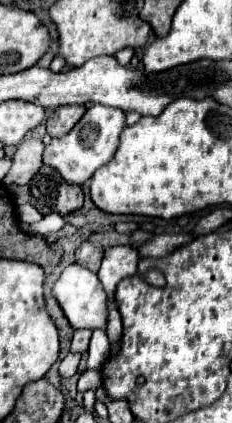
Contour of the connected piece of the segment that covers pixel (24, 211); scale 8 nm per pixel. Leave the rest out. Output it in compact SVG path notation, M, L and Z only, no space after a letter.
M23 204L17 208L19 210L19 216L21 216L21 222L25 224L33 224L33 222L39 222L43 216L37 212L37 208L29 206L29 204Z

